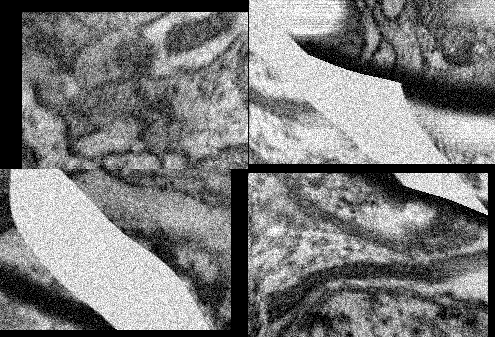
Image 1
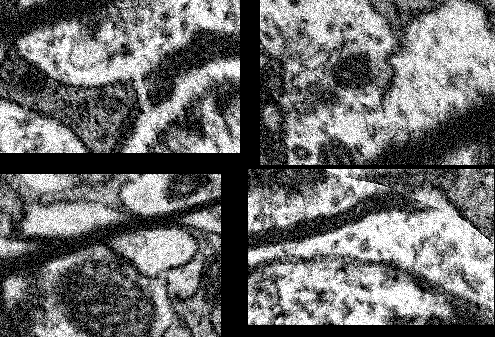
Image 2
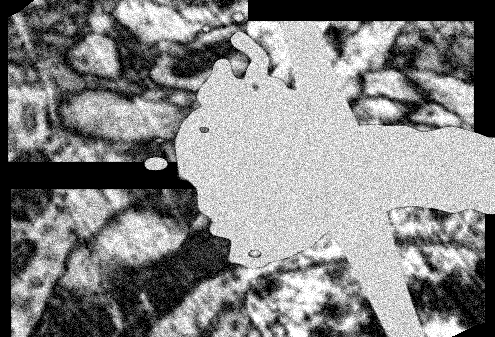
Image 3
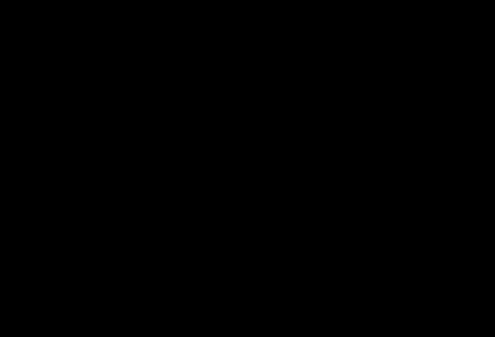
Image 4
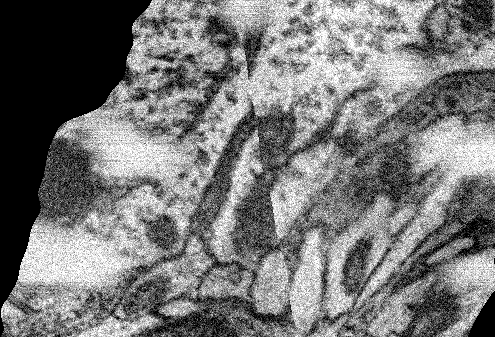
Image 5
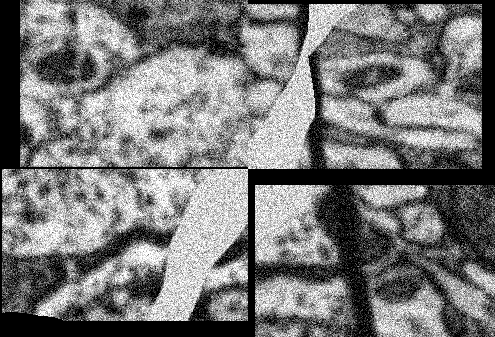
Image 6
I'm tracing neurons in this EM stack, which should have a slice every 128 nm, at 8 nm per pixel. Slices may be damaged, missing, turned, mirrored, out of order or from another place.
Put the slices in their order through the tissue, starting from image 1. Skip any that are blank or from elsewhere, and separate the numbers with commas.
1, 2, 6, 5, 3

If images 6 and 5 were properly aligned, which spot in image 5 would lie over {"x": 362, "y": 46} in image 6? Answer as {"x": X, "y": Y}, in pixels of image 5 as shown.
{"x": 373, "y": 301}

